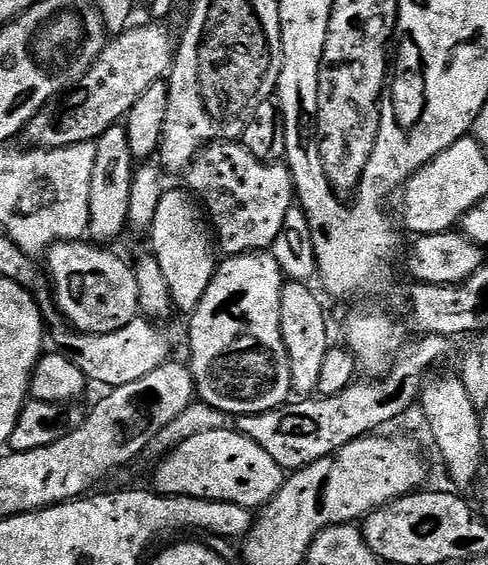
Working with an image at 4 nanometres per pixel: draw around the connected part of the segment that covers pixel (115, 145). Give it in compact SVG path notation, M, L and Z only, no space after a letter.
M124 124L111 126L95 142L95 167L91 167L91 203L89 204L88 236L97 243L109 243L130 228L131 183L135 162L131 155L131 143L127 143Z

